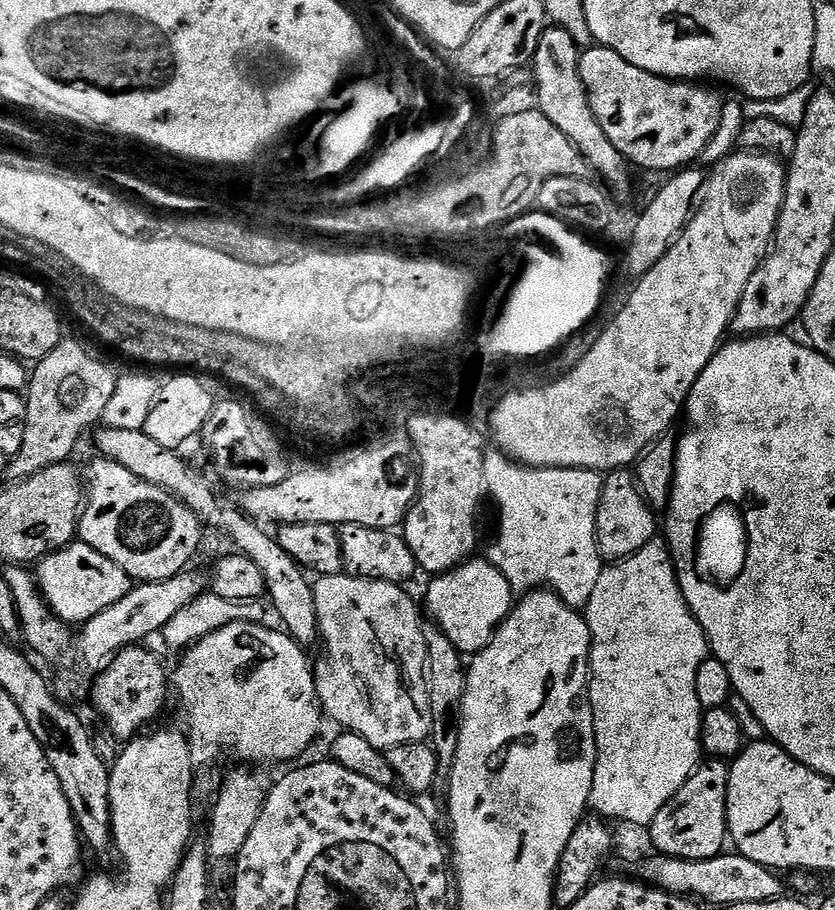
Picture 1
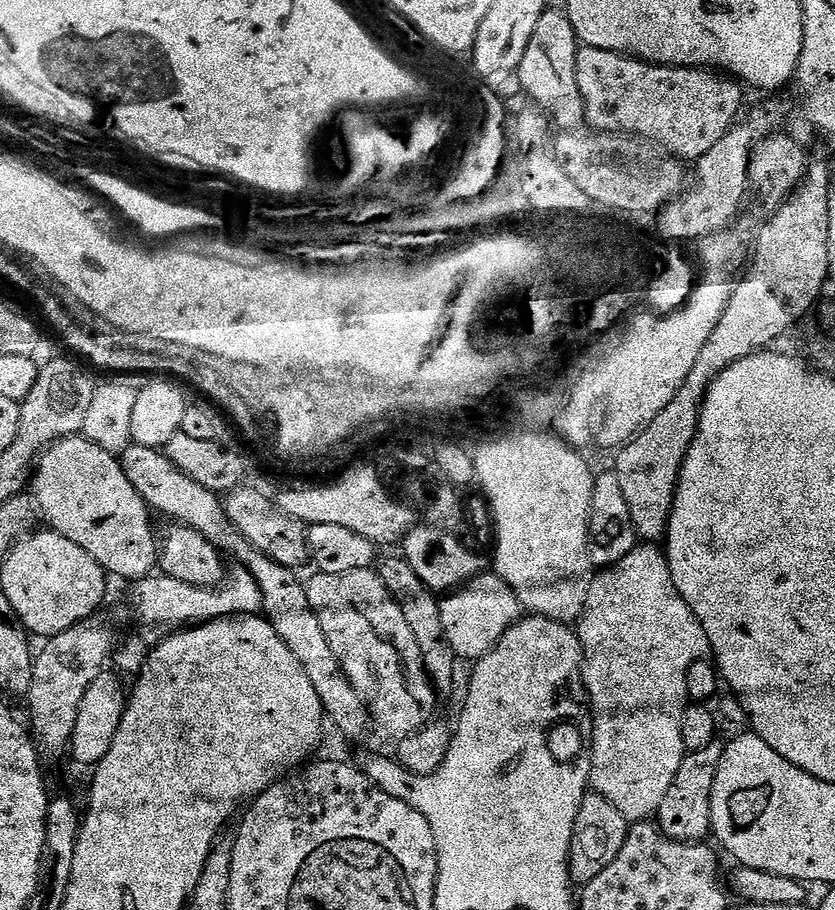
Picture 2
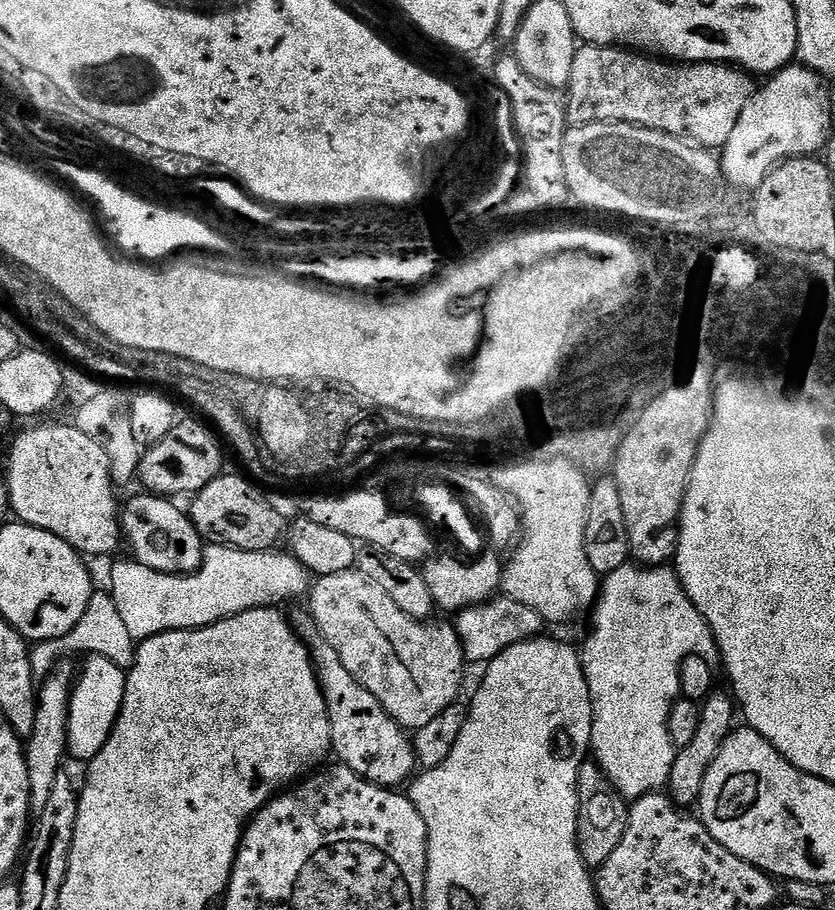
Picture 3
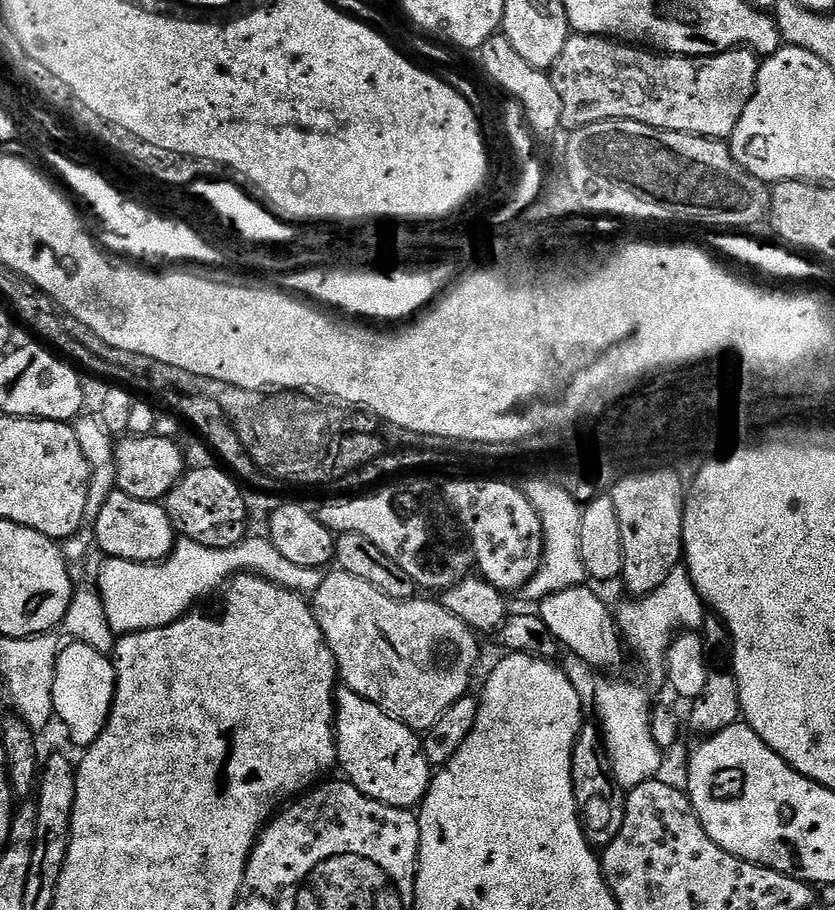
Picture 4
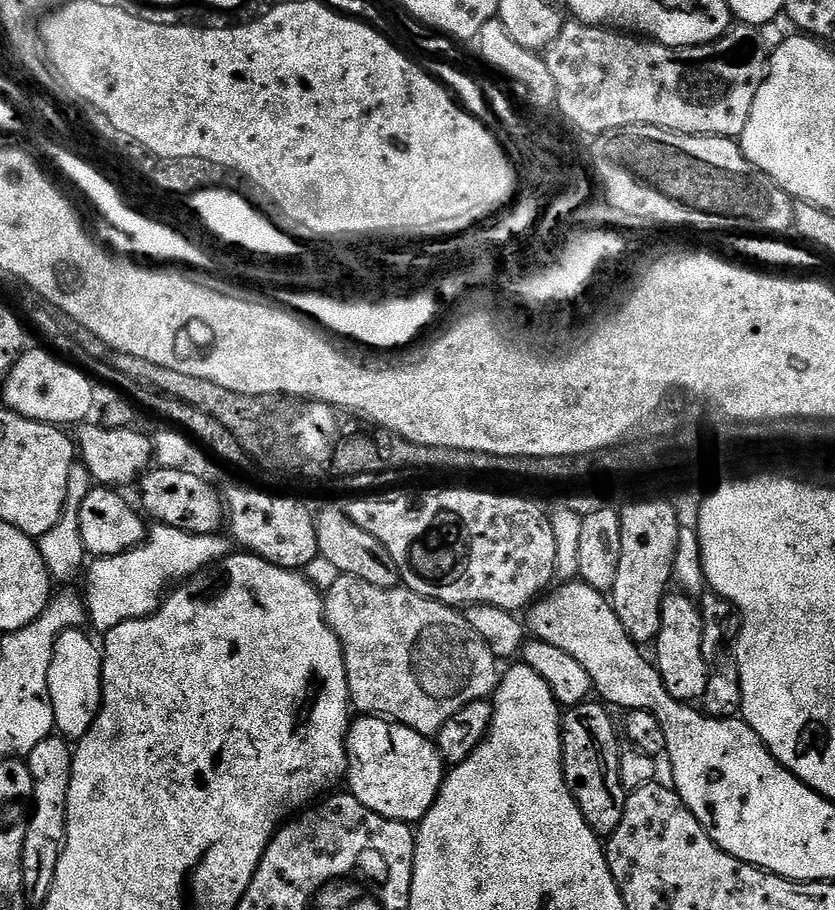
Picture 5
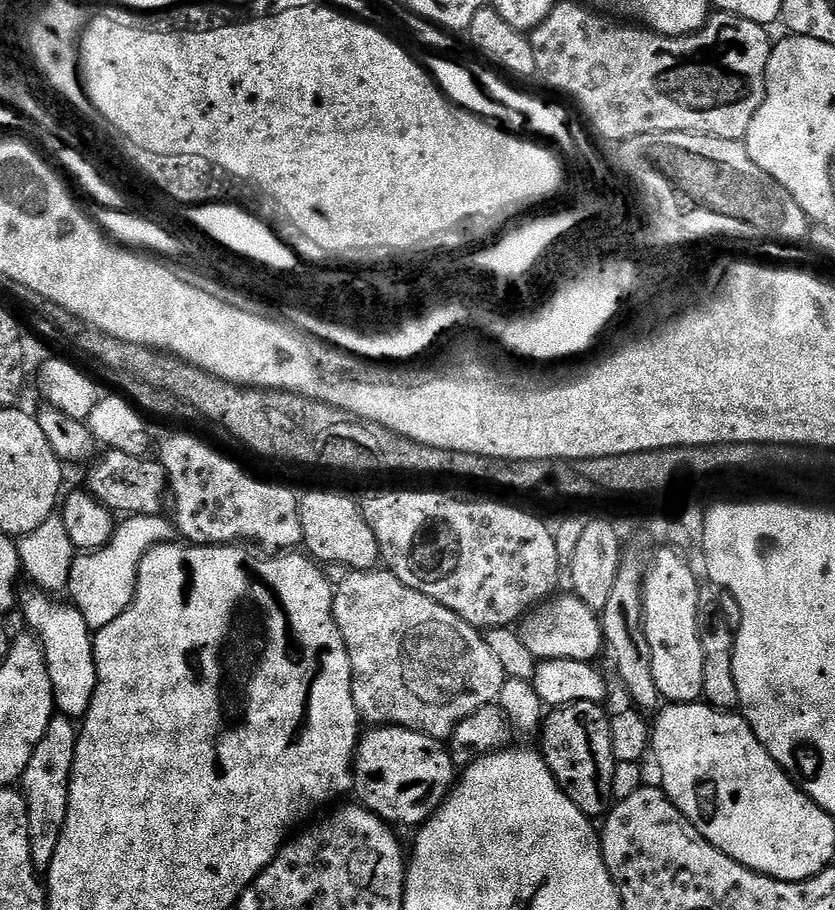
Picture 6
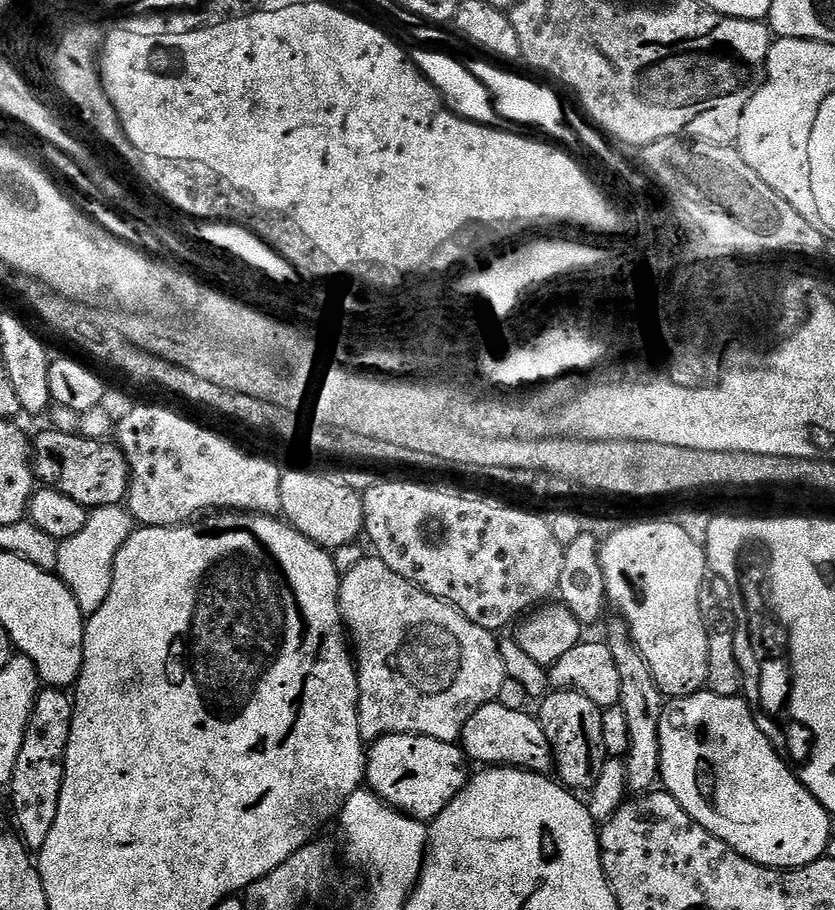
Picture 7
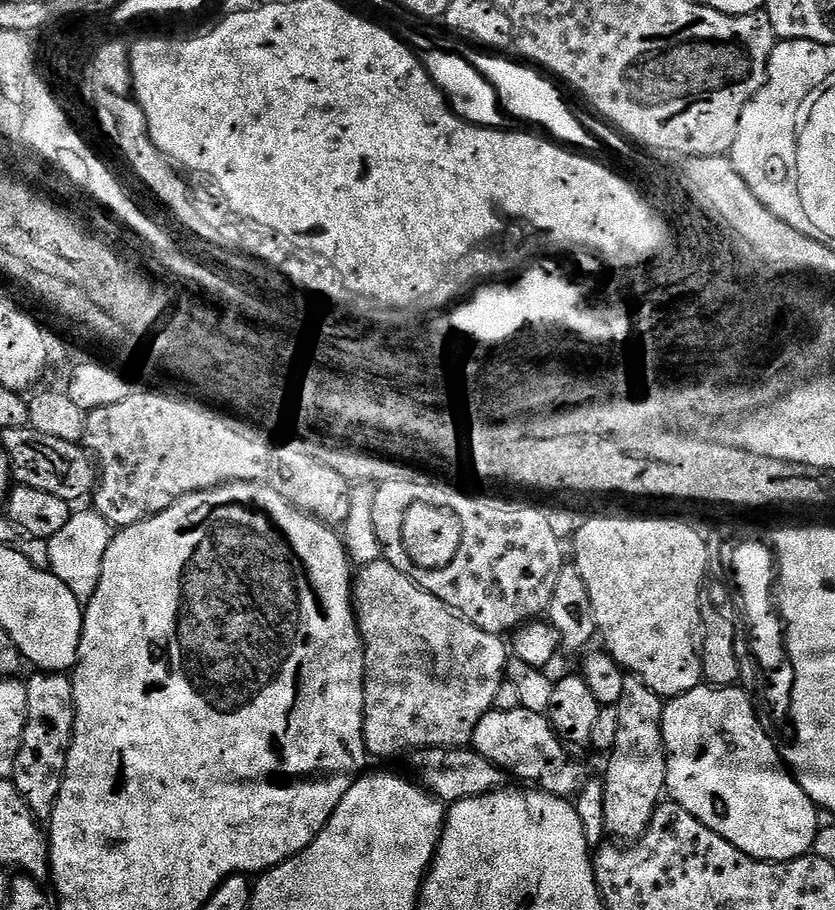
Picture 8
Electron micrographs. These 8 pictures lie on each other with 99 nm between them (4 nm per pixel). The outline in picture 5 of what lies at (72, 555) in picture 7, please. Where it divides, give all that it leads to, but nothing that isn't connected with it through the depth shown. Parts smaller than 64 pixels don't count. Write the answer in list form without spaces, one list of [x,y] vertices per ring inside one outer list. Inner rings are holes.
[[[156,524],[153,529],[143,544],[129,552],[117,556],[101,556],[91,561],[92,569],[90,564],[86,572],[86,603],[88,619],[91,627],[97,628],[97,633],[109,632],[114,630],[114,626],[122,626],[122,622],[157,612],[169,585],[196,575],[201,568],[209,567],[234,552],[233,541],[224,534],[199,536],[172,528],[168,524]]]

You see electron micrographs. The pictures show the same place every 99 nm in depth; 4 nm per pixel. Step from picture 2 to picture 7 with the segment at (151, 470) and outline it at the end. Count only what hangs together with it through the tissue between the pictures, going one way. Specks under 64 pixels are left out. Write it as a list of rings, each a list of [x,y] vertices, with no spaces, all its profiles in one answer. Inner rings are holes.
[[[390,734],[371,741],[364,761],[364,779],[367,787],[387,801],[389,805],[405,812],[413,820],[430,822],[468,784],[470,761],[459,743],[447,744],[429,736]]]

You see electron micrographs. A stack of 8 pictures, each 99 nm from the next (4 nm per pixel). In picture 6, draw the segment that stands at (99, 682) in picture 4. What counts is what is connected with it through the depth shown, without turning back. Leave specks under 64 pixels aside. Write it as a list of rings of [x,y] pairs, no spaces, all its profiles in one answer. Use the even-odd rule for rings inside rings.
[[[31,590],[19,597],[19,611],[24,611],[24,620],[29,624],[31,631],[34,633],[40,645],[44,647],[44,657],[46,658],[46,666],[50,674],[50,682],[52,683],[52,696],[56,700],[56,708],[63,715],[69,718],[83,717],[87,712],[90,704],[90,698],[94,692],[96,685],[96,667],[94,666],[94,650],[92,649],[93,629],[86,626],[86,618],[82,618],[82,614],[71,603],[53,598],[46,591]]]

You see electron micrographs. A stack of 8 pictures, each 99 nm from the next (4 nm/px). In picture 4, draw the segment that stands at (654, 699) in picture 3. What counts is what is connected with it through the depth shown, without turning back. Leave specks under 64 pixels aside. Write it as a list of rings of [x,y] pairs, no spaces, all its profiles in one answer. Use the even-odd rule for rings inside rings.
[[[681,566],[672,571],[670,578],[666,578],[658,590],[639,598],[628,598],[620,612],[618,608],[615,617],[627,647],[631,651],[633,648],[646,663],[659,665],[668,655],[668,647],[679,633],[703,629],[704,612],[706,605],[696,593],[687,567]],[[604,680],[596,688],[596,716],[598,727],[604,733],[604,745],[610,758],[612,767],[612,779],[625,790],[631,790],[642,786],[642,782],[655,780],[661,775],[660,763],[663,762],[665,753],[654,742],[652,737],[652,710],[654,701],[648,697],[644,688],[636,684],[627,684],[624,680]]]

